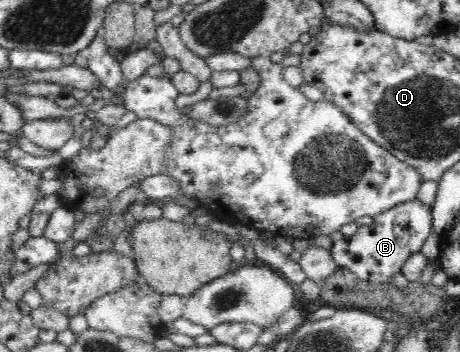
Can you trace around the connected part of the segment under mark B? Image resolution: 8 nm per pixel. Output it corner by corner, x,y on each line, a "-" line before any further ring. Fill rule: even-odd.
419,199
409,200
375,216
373,224
361,226
356,234
333,243
331,255
338,267
348,269
365,282
390,284
392,278
401,273
405,262
413,254
421,253
431,231
432,206

